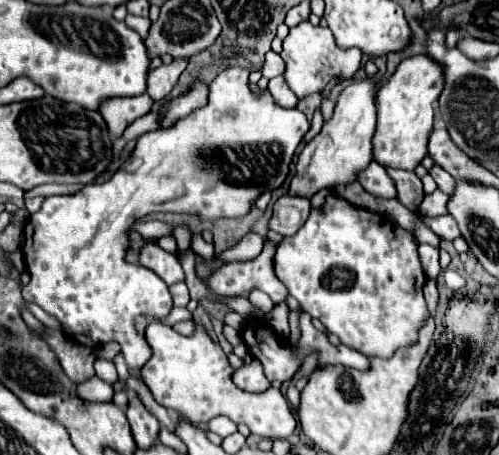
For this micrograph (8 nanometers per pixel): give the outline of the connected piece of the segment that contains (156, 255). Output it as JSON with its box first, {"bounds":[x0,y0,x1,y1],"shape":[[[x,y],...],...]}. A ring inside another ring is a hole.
{"bounds":[141,243,183,285],"shape":[[[151,243],[145,249],[141,249],[141,263],[143,267],[155,271],[167,285],[175,281],[183,281],[183,269],[175,255],[163,251],[159,245]]]}

